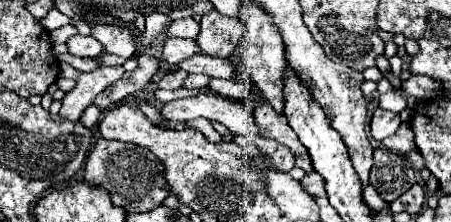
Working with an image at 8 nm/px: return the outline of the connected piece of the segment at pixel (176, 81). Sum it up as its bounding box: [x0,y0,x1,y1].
[158,71,186,89]

